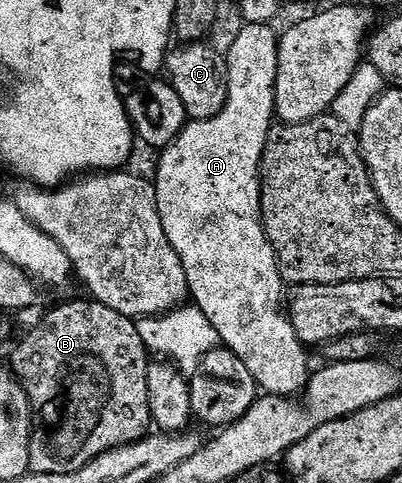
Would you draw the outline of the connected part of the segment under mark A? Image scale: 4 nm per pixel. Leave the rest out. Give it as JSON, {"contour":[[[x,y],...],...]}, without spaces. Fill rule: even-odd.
{"contour":[[[244,25],[241,30],[241,33],[233,39],[232,46],[226,49],[228,62],[226,103],[214,119],[189,120],[183,131],[172,140],[172,144],[167,145],[159,154],[160,162],[156,165],[156,177],[154,176],[156,202],[158,203],[158,215],[162,219],[162,227],[166,231],[166,239],[170,239],[174,251],[178,251],[178,259],[182,259],[182,267],[186,271],[186,283],[191,300],[196,308],[202,311],[202,315],[206,315],[206,319],[210,319],[214,331],[218,331],[223,348],[234,351],[234,355],[238,355],[238,359],[242,359],[242,363],[246,363],[250,375],[254,375],[257,386],[265,394],[273,397],[291,398],[293,395],[303,394],[304,386],[308,384],[310,368],[308,369],[308,357],[304,354],[307,353],[306,346],[298,339],[298,335],[288,319],[285,306],[282,304],[286,286],[280,277],[280,264],[276,261],[276,252],[264,230],[264,218],[260,216],[260,160],[268,142],[268,132],[274,127],[274,118],[276,117],[276,75],[278,73],[280,42],[277,30],[272,25]]]}

